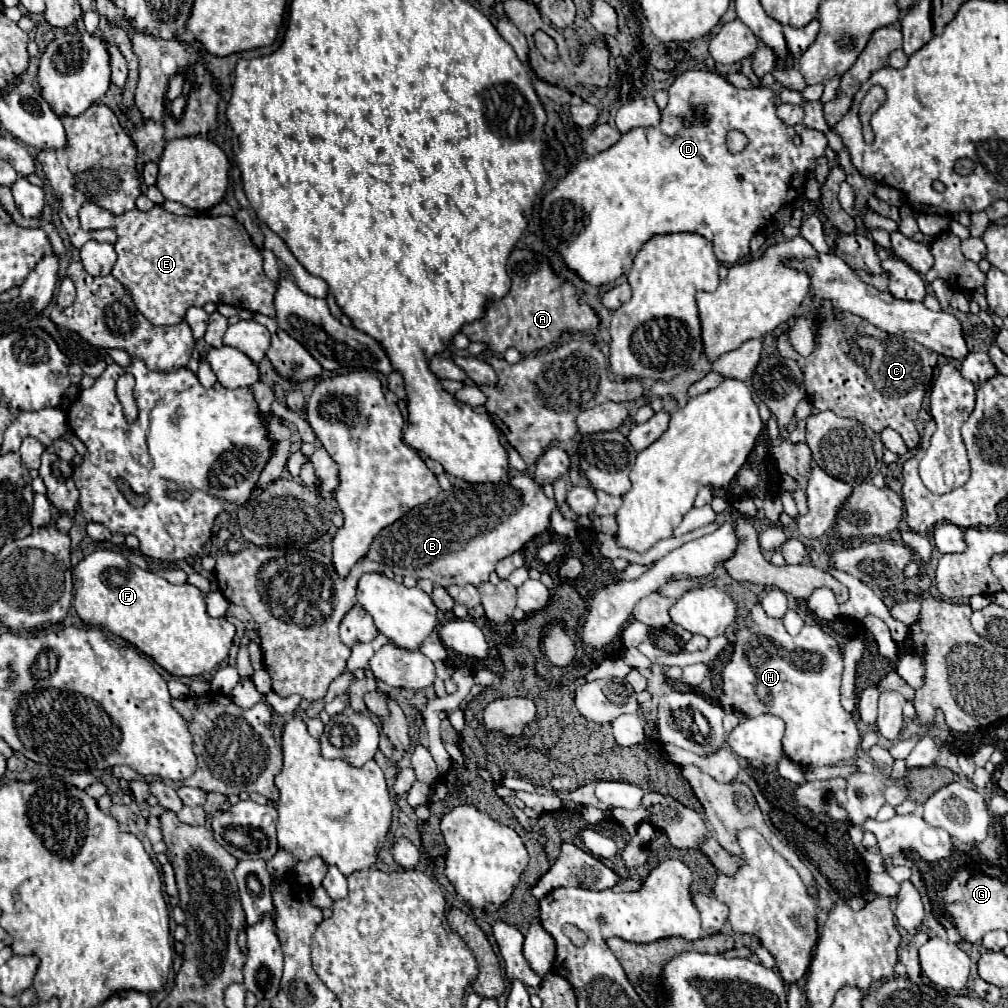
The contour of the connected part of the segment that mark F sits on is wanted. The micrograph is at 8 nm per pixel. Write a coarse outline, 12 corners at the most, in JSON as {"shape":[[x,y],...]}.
{"shape":[[115,550],[73,572],[73,606],[173,676],[201,676],[235,626],[199,588]]}

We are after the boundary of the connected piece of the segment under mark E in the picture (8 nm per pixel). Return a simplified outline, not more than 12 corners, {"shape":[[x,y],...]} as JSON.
{"shape":[[123,216],[113,276],[155,326],[231,304],[275,316],[275,282],[231,216]]}

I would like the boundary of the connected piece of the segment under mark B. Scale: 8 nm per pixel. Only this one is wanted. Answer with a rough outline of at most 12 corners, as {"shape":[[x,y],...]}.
{"shape":[[525,474],[453,488],[365,558],[437,586],[489,580],[549,528]]}

